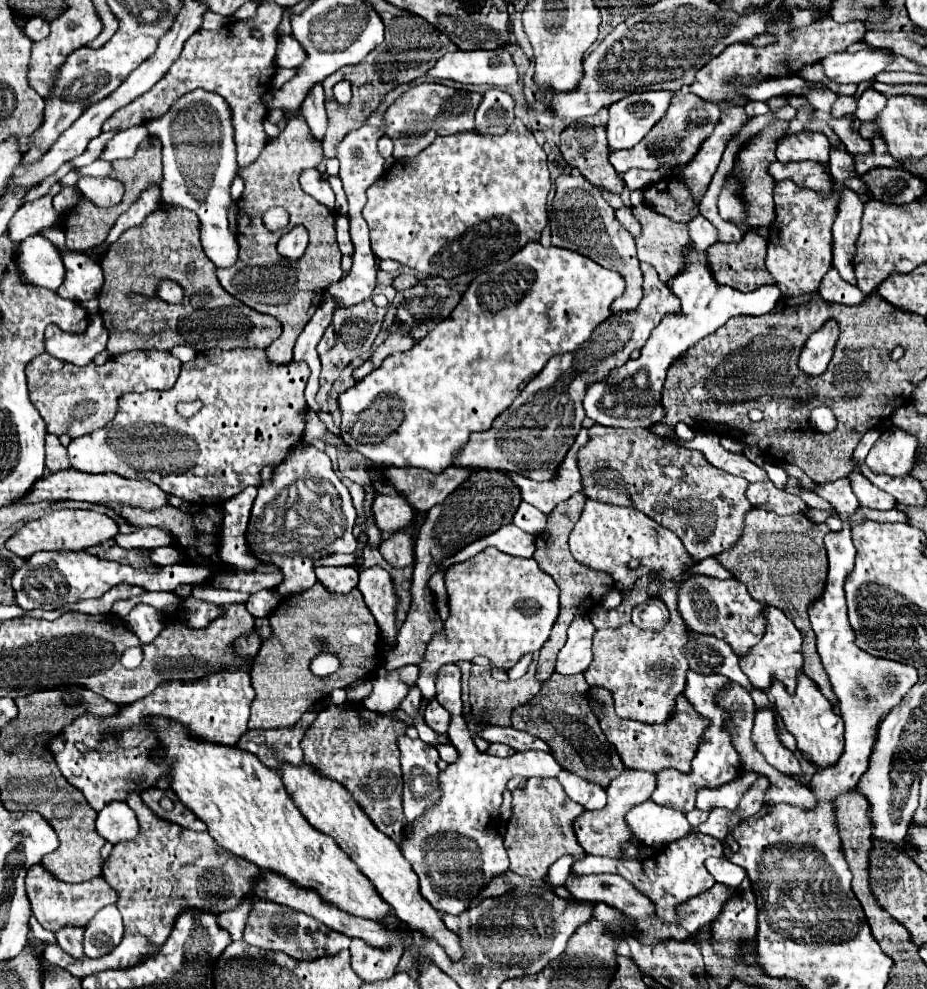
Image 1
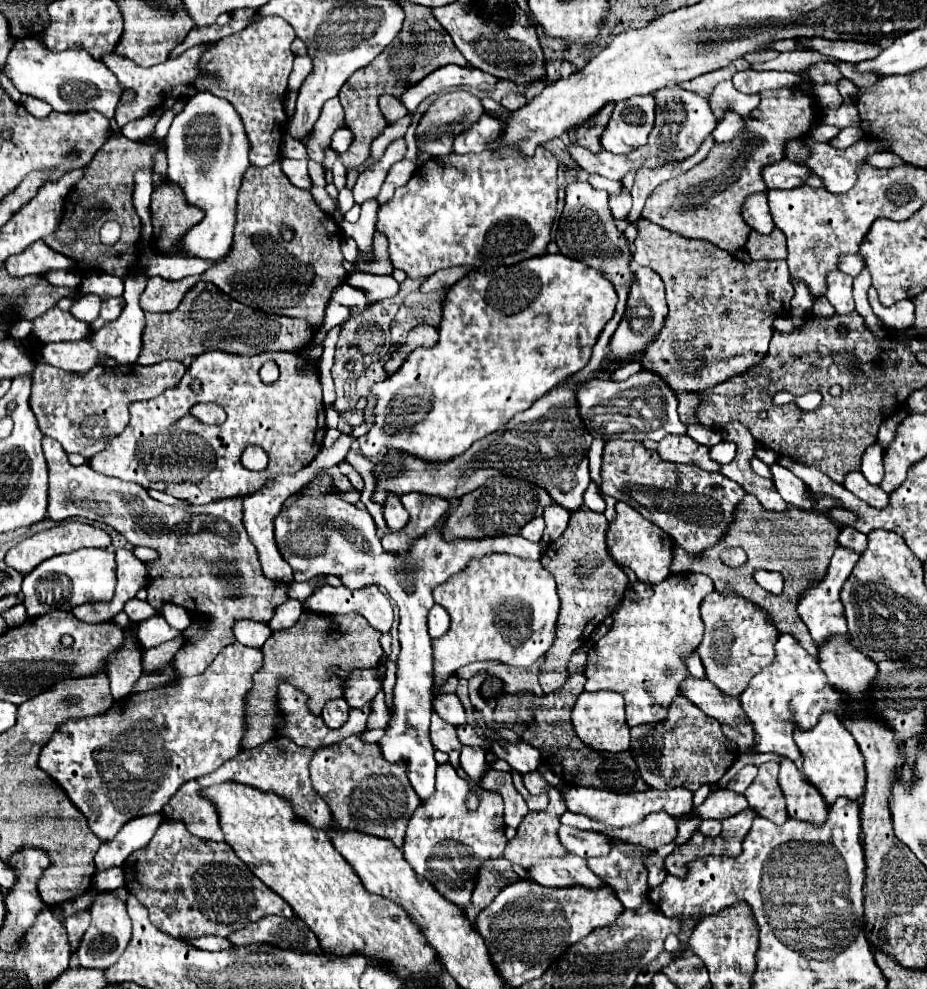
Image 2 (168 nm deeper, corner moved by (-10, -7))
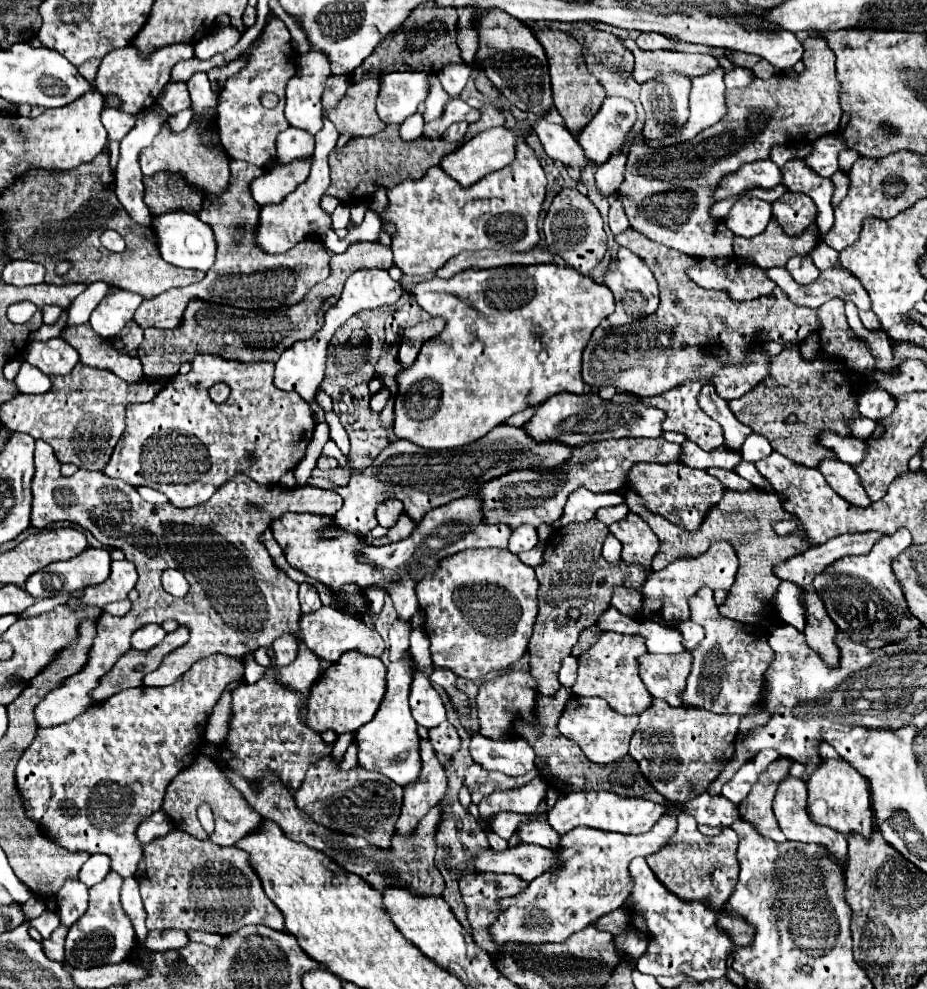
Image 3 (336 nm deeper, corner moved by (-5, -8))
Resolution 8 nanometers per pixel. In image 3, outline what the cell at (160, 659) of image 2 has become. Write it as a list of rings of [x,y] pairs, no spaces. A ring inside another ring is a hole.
[[[180,625],[174,633],[168,633],[168,637],[162,641],[162,645],[150,649],[148,653],[138,653],[134,649],[126,651],[116,661],[114,669],[110,669],[110,673],[102,675],[102,681],[92,691],[92,699],[94,701],[104,701],[104,699],[112,697],[114,693],[118,693],[122,689],[140,687],[142,685],[142,677],[146,673],[158,669],[162,659],[168,653],[172,653],[174,649],[182,647],[186,641],[188,641],[188,631],[184,629],[184,625]]]

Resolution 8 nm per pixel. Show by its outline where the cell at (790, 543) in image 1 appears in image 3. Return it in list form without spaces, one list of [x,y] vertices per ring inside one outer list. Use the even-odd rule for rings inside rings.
[[[626,489],[624,497],[626,497],[626,505],[630,507],[630,511],[638,513],[660,539],[660,549],[652,561],[652,571],[664,569],[668,563],[676,561],[678,557],[698,557],[706,553],[714,541],[728,541],[730,545],[734,545],[734,551],[738,553],[740,567],[736,573],[734,589],[728,591],[728,599],[720,607],[720,613],[726,619],[734,619],[734,621],[748,623],[748,625],[760,625],[762,621],[766,627],[774,625],[774,621],[770,619],[770,613],[772,613],[770,597],[774,589],[780,585],[780,579],[772,575],[772,565],[778,561],[786,561],[798,553],[804,553],[810,547],[802,531],[780,537],[770,527],[770,521],[784,521],[784,517],[790,519],[790,513],[782,509],[776,493],[766,493],[766,491],[756,491],[756,489],[752,491],[726,489],[722,501],[718,501],[718,505],[714,505],[714,509],[706,513],[706,521],[702,521],[702,529],[698,529],[696,533],[690,533],[682,529],[680,525],[674,525],[668,519],[658,517],[656,513],[650,513],[646,505],[642,505],[642,497],[638,497],[634,489]]]

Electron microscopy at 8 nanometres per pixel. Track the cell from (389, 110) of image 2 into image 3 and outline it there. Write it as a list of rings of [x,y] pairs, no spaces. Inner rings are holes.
[[[362,79],[346,89],[346,97],[328,109],[328,119],[336,125],[338,133],[372,135],[382,131],[386,125],[378,119],[374,101],[378,97],[378,79]]]

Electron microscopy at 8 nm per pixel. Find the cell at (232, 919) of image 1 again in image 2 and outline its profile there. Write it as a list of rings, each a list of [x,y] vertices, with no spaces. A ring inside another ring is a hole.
[[[201,936],[201,938],[189,940],[189,942],[199,950],[211,950],[211,952],[233,948],[233,944],[227,938],[219,938],[219,936]]]

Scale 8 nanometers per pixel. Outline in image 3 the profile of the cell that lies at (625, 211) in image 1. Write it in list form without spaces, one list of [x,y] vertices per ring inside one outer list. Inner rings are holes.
[[[618,151],[610,161],[598,165],[596,169],[596,185],[602,191],[602,195],[614,195],[618,185],[622,183],[624,177],[624,165],[626,165],[626,155]]]

